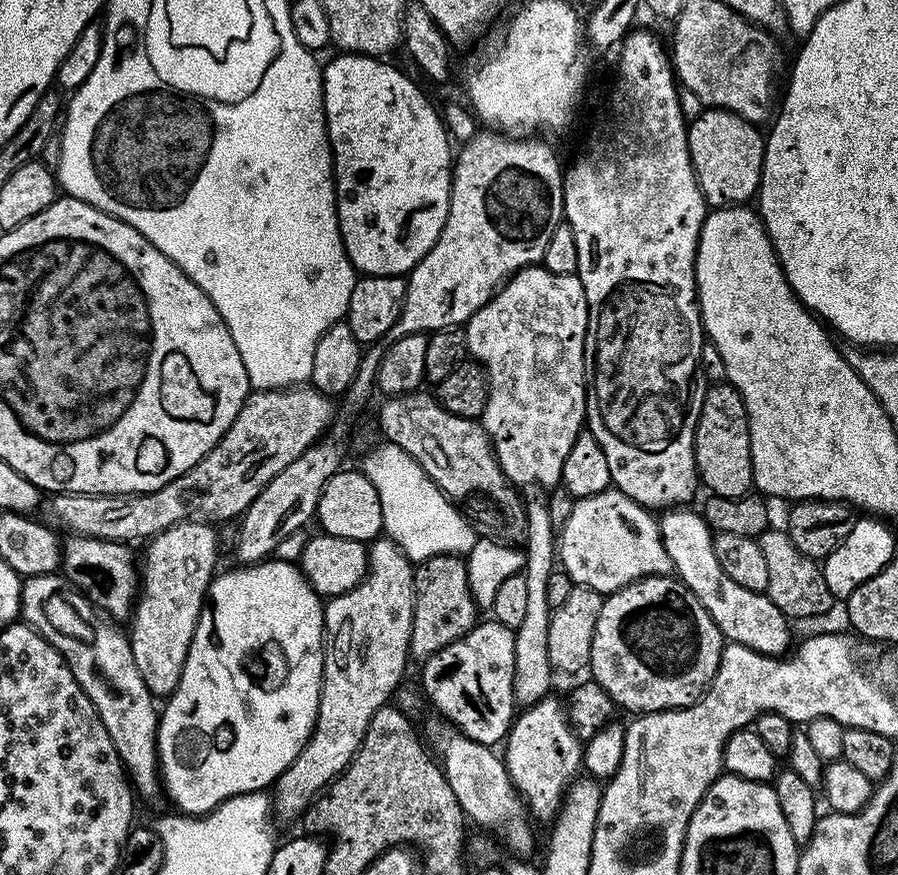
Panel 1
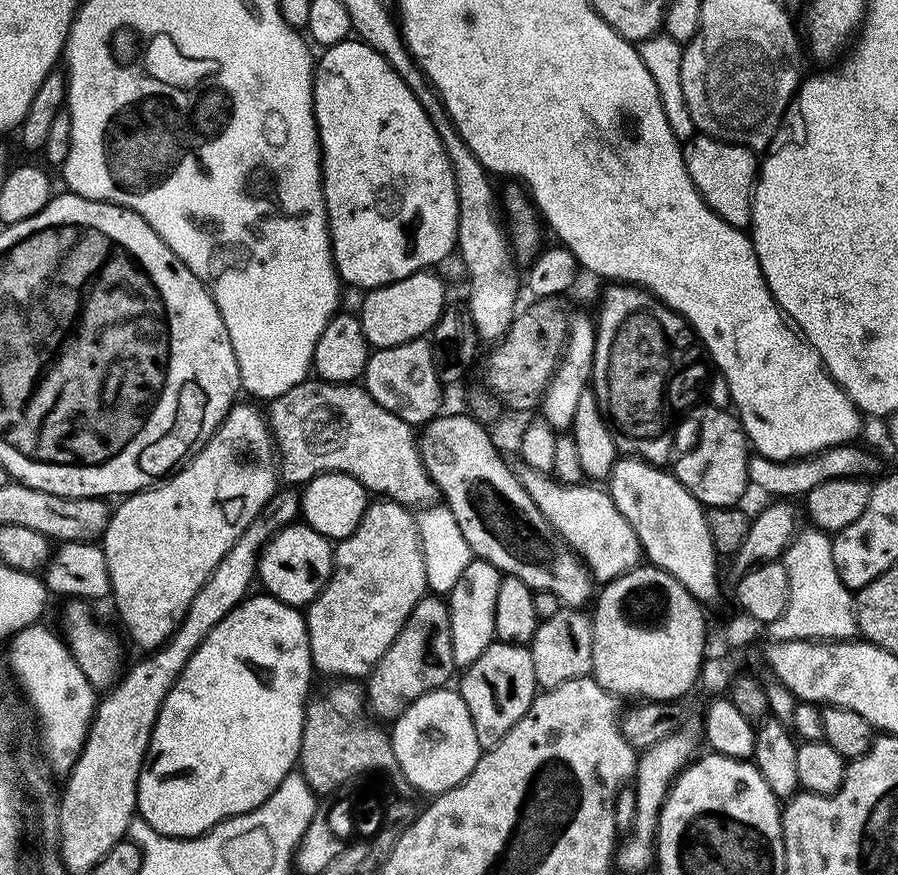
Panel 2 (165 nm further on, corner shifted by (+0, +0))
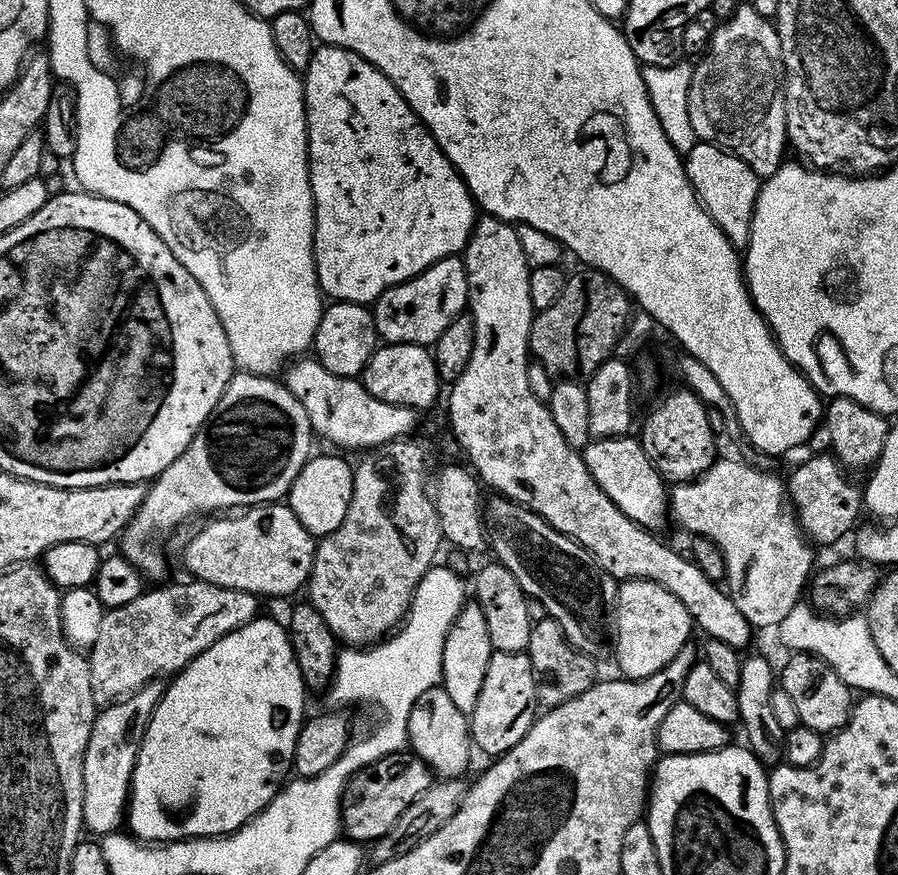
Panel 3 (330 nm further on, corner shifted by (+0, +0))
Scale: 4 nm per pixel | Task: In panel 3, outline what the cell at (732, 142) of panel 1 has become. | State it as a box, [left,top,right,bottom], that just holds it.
[683,142,761,250]

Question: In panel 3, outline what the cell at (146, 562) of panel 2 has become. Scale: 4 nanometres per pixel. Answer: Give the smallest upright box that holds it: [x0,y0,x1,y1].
[119,371,313,581]

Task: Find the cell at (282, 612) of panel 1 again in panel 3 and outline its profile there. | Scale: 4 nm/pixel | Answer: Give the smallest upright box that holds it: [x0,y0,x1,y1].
[126,618,306,842]

